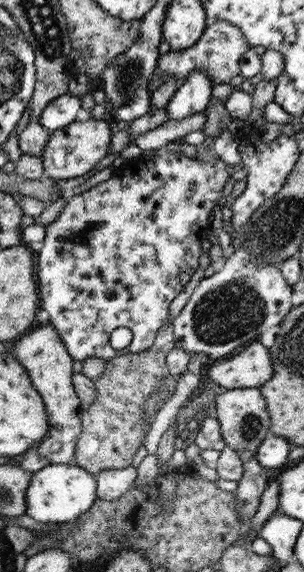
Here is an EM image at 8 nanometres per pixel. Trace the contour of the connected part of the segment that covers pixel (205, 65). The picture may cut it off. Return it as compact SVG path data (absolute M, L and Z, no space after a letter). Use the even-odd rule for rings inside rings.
M217 21L210 28L205 28L200 36L200 41L187 50L170 50L159 59L159 64L155 71L155 86L158 86L170 77L178 79L178 86L190 76L194 70L202 70L208 73L212 79L212 86L230 82L231 78L240 74L240 58L252 49L246 41L246 36L242 34L236 26L225 21Z

